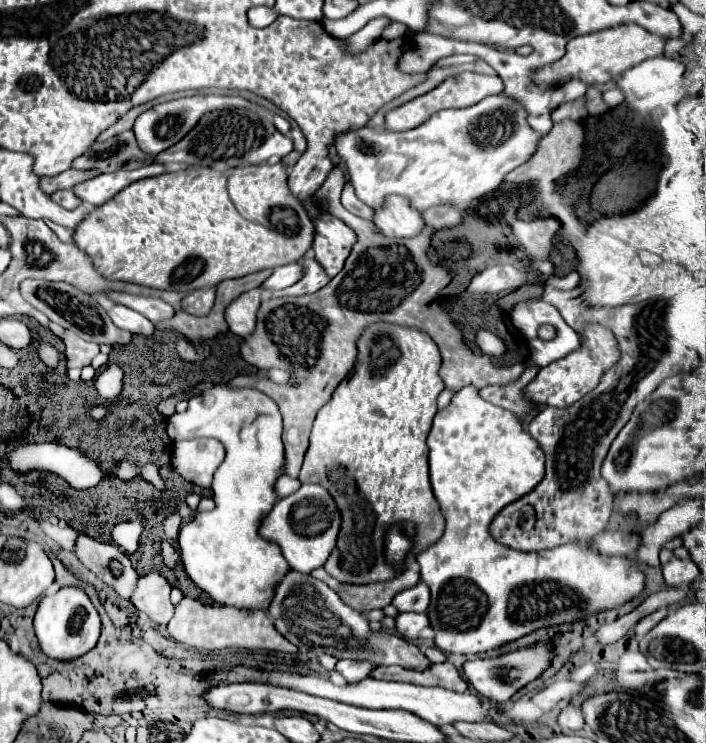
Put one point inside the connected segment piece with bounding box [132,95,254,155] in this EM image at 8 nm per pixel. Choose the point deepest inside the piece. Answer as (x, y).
(158, 128)

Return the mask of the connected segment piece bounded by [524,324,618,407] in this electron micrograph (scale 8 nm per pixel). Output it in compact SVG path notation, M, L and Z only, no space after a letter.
M586 324L583 331L584 347L568 353L566 357L546 365L540 369L536 379L524 389L524 395L540 405L552 405L552 407L568 407L582 399L588 391L592 391L602 373L612 367L618 361L618 351L616 351L616 341L612 339L612 333L598 324Z

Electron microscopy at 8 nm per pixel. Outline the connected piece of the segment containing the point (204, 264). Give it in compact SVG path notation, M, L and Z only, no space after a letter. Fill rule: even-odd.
M282 163L236 167L230 171L190 167L128 185L104 205L94 207L82 219L80 227L74 229L72 239L74 245L92 259L96 271L106 275L106 279L128 281L152 289L172 289L184 293L202 287L214 287L224 279L244 277L262 269L294 263L306 255L310 245L314 259L330 277L335 277L344 267L352 245L356 243L356 235L342 219L328 213L322 203L316 201L316 207L320 213L308 217L302 203L290 193L286 185L286 169ZM276 213L280 213L282 219L274 217Z

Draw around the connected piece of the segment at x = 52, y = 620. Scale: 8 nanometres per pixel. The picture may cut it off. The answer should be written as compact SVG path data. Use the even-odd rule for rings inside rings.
M62 587L56 595L46 595L40 601L34 617L34 633L44 655L58 661L70 661L86 655L96 647L100 637L100 617L82 589Z

